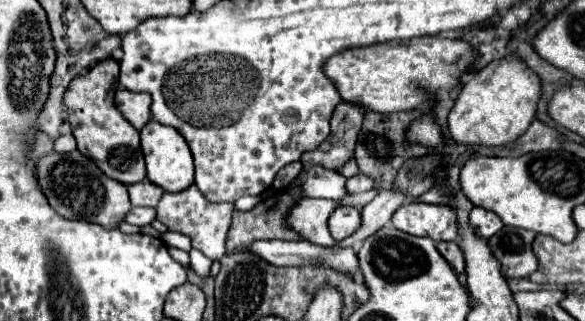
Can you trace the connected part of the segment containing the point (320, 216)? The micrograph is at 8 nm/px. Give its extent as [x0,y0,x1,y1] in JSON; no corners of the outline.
[288,199,336,247]

